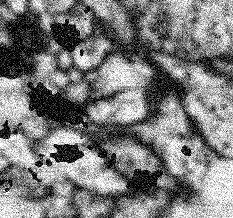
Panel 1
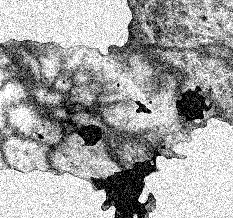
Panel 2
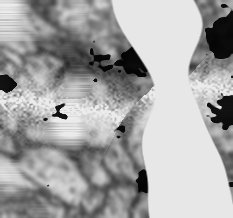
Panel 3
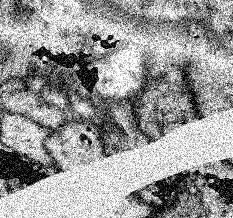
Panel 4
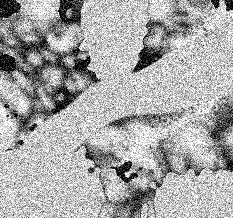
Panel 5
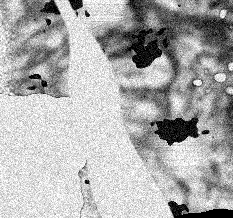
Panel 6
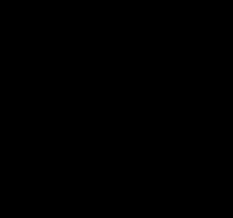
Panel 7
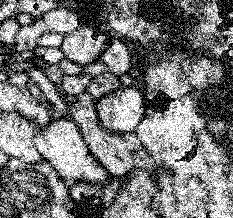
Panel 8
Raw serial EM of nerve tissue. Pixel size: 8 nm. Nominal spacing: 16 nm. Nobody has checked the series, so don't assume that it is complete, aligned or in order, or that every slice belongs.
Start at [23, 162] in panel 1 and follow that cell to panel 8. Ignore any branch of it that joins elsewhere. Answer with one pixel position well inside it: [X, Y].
[15, 135]

